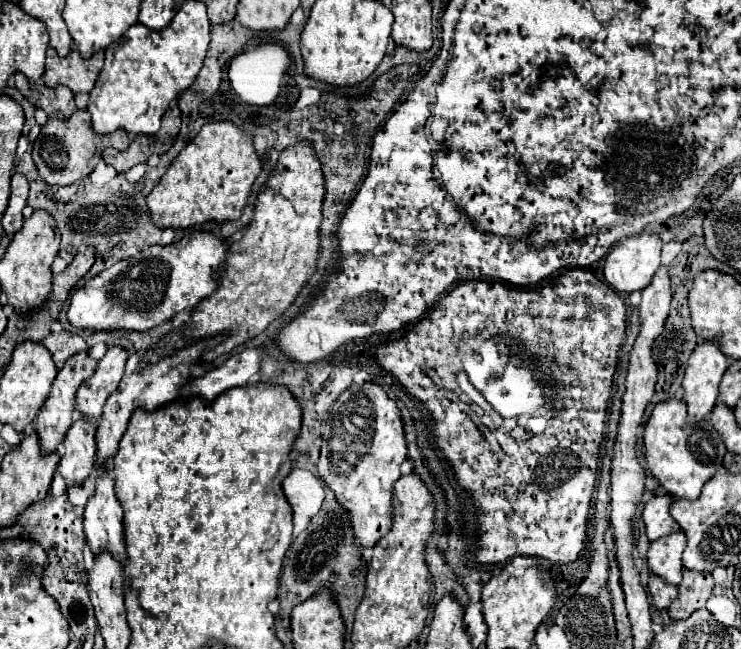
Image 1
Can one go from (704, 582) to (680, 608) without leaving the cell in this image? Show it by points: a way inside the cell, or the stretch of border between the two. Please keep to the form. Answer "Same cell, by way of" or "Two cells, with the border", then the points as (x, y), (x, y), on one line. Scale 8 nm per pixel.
Same cell, by way of (694, 596)

